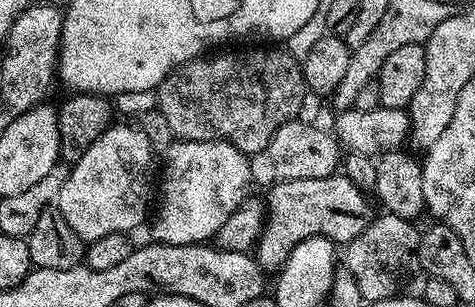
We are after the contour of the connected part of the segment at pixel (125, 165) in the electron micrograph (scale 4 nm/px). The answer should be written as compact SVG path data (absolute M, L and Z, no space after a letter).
M112 125L107 128L105 133L101 133L101 137L97 137L97 141L93 141L93 145L89 145L89 149L85 149L83 156L68 170L65 185L61 185L61 193L57 200L57 210L61 213L61 217L65 217L65 221L69 221L69 229L73 229L73 233L77 233L77 237L81 237L84 244L97 241L97 237L105 237L109 233L121 233L122 231L131 233L134 232L134 227L142 225L143 218L147 215L147 202L151 199L151 158L153 158L153 152L149 141L139 131L138 126L118 127L118 125Z

